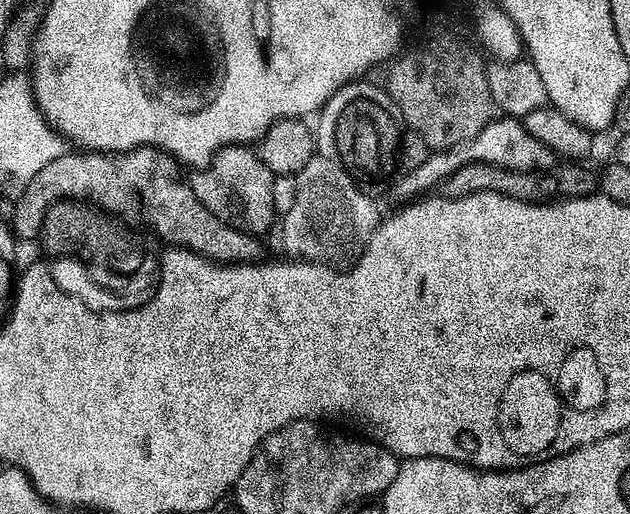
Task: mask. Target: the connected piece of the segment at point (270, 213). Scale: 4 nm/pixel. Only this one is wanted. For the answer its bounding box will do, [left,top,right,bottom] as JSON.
[190,144,278,236]

